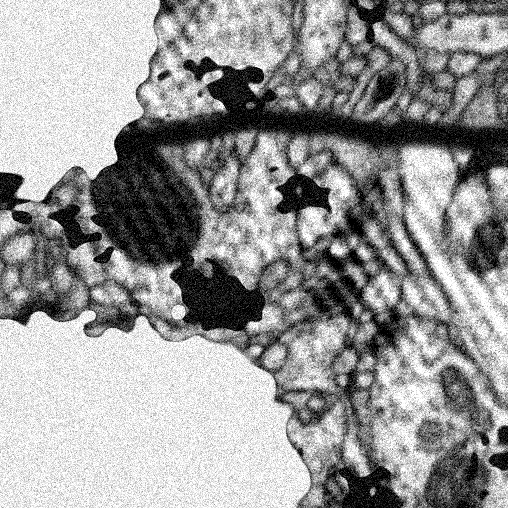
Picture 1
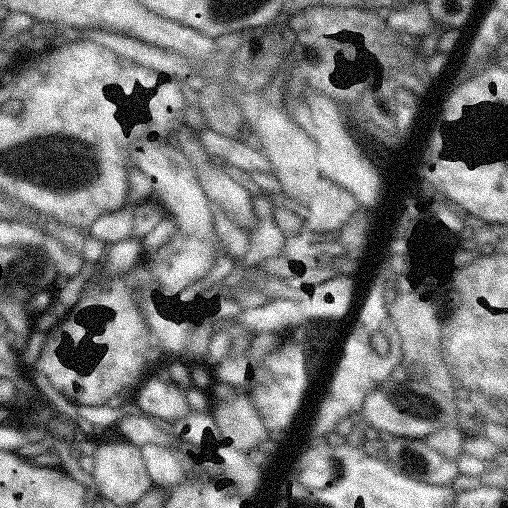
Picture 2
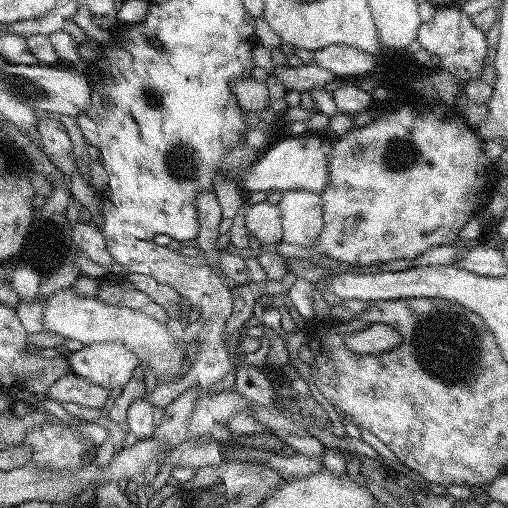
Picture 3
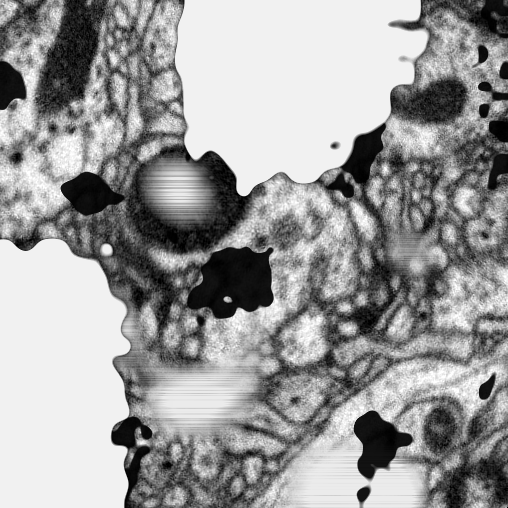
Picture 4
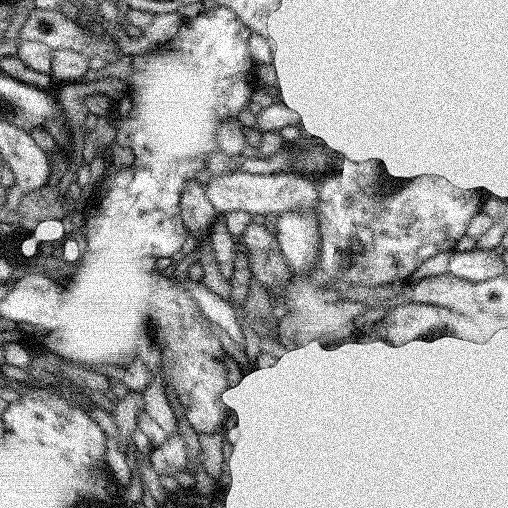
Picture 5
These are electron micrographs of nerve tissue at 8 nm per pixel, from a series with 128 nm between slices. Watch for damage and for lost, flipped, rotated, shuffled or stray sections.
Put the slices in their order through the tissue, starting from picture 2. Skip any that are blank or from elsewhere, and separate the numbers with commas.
2, 3, 5, 1, 4

